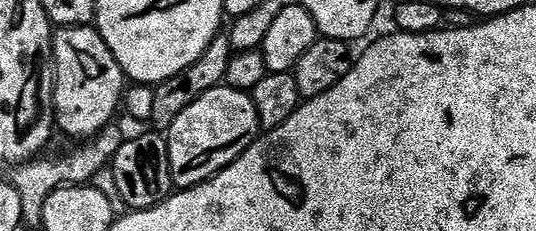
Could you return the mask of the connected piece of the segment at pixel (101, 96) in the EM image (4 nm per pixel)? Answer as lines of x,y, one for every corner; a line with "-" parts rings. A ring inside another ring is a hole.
92,25
67,26
53,36
53,113
55,126
69,138
92,140
114,121
113,113
122,105
127,90
125,73
119,68
111,48

